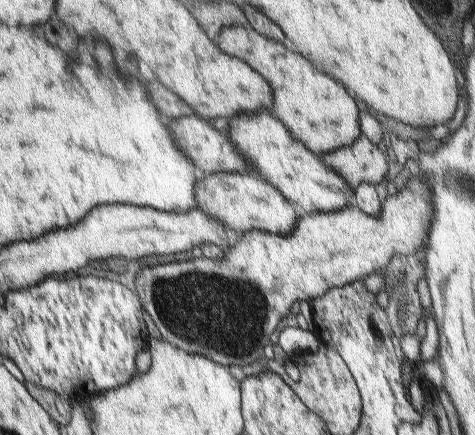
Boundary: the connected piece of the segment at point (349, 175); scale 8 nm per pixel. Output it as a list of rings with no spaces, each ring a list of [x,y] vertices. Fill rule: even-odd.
[[[364,134],[349,147],[322,156],[322,160],[346,180],[352,192],[356,192],[360,184],[379,184],[388,174],[387,153],[380,146],[372,144]]]

